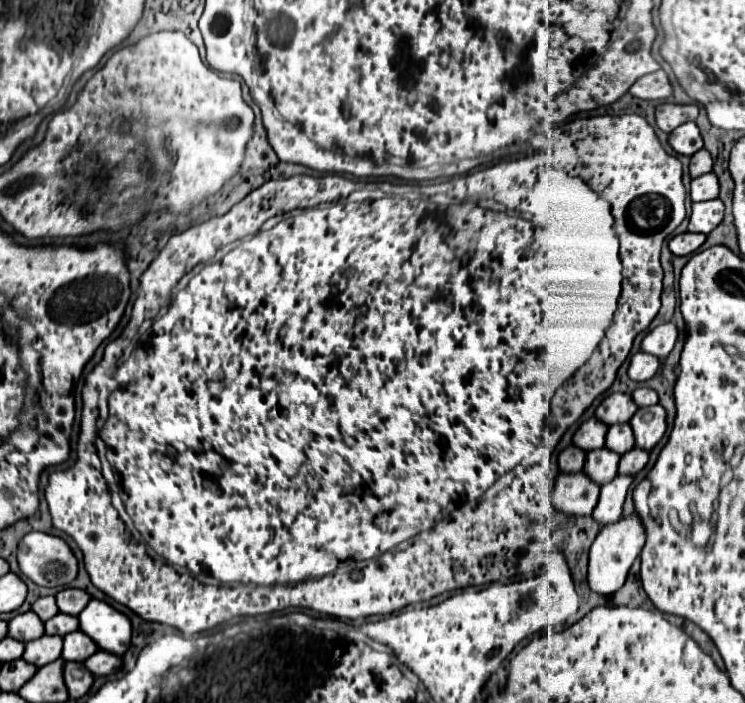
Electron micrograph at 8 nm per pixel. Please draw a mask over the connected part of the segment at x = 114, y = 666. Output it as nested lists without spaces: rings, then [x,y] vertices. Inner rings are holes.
[[[98,651],[92,657],[84,661],[84,665],[94,673],[94,675],[112,675],[122,667],[122,657],[116,657],[114,653],[108,651]]]

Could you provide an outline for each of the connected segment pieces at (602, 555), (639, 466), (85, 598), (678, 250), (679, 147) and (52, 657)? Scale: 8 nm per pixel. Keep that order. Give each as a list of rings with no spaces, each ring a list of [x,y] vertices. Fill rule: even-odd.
[[[636,513],[622,517],[620,521],[612,523],[612,525],[604,525],[590,549],[590,563],[588,563],[590,589],[600,595],[616,593],[624,585],[632,563],[636,561],[636,557],[640,555],[640,551],[644,547],[644,541],[646,541],[646,529],[642,527],[642,521]]]
[[[636,447],[636,449],[632,449],[620,457],[620,469],[618,471],[626,473],[626,475],[636,475],[638,471],[642,471],[646,467],[648,459],[650,459],[648,453],[644,449]]]
[[[62,589],[58,595],[56,595],[56,603],[58,603],[58,609],[60,613],[66,613],[66,615],[80,615],[82,609],[88,605],[92,597],[82,591],[82,589]]]
[[[682,233],[670,239],[670,251],[678,257],[682,255],[690,255],[694,251],[698,251],[698,247],[706,241],[706,235],[702,233]]]
[[[690,121],[690,123],[684,123],[670,133],[670,145],[676,153],[690,157],[704,147],[704,141],[702,141],[702,135],[700,135],[696,123]]]
[[[42,635],[40,639],[26,643],[26,651],[24,651],[22,659],[36,667],[44,667],[44,665],[56,661],[60,655],[62,655],[62,637]]]

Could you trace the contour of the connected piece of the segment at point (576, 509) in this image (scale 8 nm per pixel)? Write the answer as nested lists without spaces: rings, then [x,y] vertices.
[[[560,473],[554,483],[552,503],[566,515],[592,515],[600,487],[584,473]]]

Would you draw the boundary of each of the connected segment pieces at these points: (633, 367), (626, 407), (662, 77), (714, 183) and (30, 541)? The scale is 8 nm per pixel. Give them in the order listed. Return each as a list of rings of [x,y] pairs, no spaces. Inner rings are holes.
[[[640,351],[640,353],[632,355],[632,359],[630,359],[628,377],[630,377],[632,381],[642,383],[642,381],[652,379],[652,377],[656,375],[658,367],[660,367],[660,359],[658,359],[658,357],[654,357],[654,355],[650,355],[650,353]]]
[[[612,393],[608,395],[596,409],[596,417],[606,423],[606,425],[616,425],[616,423],[628,423],[632,415],[636,413],[638,405],[634,399],[626,393]]]
[[[656,71],[652,75],[644,75],[640,77],[630,93],[634,97],[640,97],[640,99],[650,99],[650,101],[660,101],[660,99],[668,99],[672,95],[672,83],[668,79],[668,75],[664,71]]]
[[[706,173],[702,177],[696,177],[692,179],[692,191],[690,191],[690,197],[692,201],[710,201],[714,197],[718,197],[718,179],[714,173]]]
[[[32,531],[18,545],[22,573],[42,587],[64,587],[78,575],[78,559],[64,539]]]

